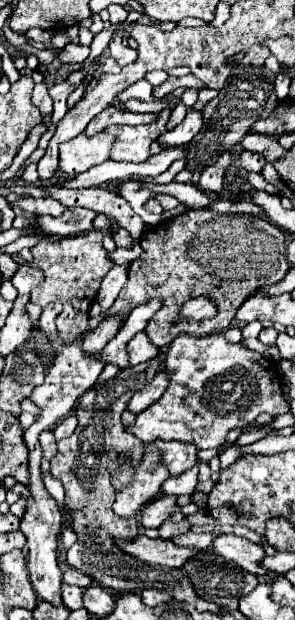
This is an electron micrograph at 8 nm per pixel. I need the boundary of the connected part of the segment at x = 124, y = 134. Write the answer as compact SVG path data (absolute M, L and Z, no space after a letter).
M162 109L156 119L148 125L112 125L106 129L110 135L116 137L114 149L110 159L114 161L146 161L150 155L150 145L156 141L160 133L168 129L168 119L170 119L170 109Z

